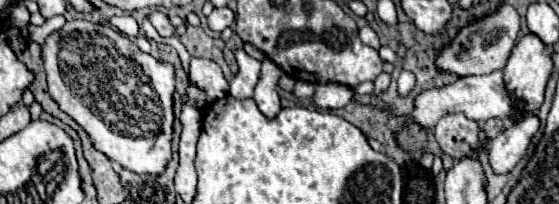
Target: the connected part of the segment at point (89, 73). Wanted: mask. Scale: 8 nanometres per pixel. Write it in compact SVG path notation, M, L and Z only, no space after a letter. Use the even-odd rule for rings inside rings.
M79 19L67 21L59 31L51 33L43 43L43 65L47 73L49 93L59 103L59 107L73 117L91 137L93 147L105 153L111 161L117 161L121 167L131 169L143 175L159 175L167 161L171 159L171 133L173 133L173 65L161 63L151 55L143 53L131 39L121 33L115 33L107 27L107 33L101 33L97 23Z

